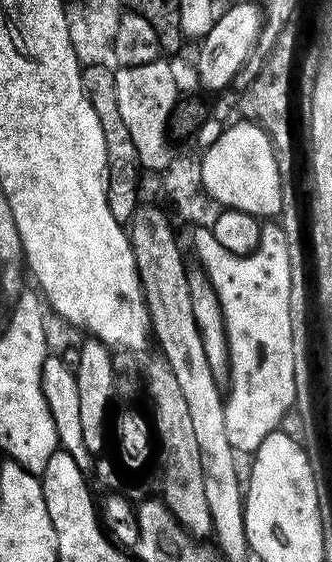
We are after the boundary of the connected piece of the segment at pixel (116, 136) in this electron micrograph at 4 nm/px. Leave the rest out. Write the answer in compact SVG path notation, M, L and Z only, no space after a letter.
M84 65L83 91L90 101L93 111L97 111L97 119L101 119L101 131L105 131L105 151L107 152L107 202L109 211L113 211L113 219L120 223L130 222L131 216L141 204L139 198L139 173L141 166L138 159L137 146L121 119L118 106L116 70L110 65Z

